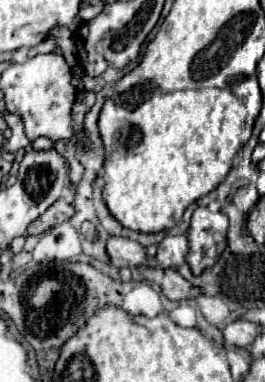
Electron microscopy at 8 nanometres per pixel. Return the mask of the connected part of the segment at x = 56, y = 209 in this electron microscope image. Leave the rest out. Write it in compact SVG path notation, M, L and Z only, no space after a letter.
M54 202L38 220L34 220L30 226L28 226L28 234L42 234L44 230L50 230L54 228L56 224L64 222L64 220L70 220L70 216L74 214L74 208L68 204L68 202Z

